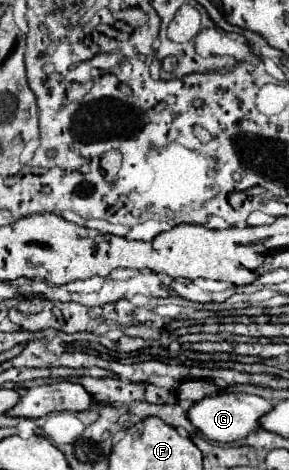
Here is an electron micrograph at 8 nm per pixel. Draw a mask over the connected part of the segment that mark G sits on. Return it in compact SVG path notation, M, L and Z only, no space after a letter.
M224 392L220 396L212 396L212 398L204 398L198 404L192 404L188 408L188 418L190 422L202 430L202 434L214 442L234 442L240 438L246 438L248 434L260 430L260 418L264 414L268 414L268 410L272 410L272 402L262 398L262 396L254 396L254 394L244 394L244 392Z

